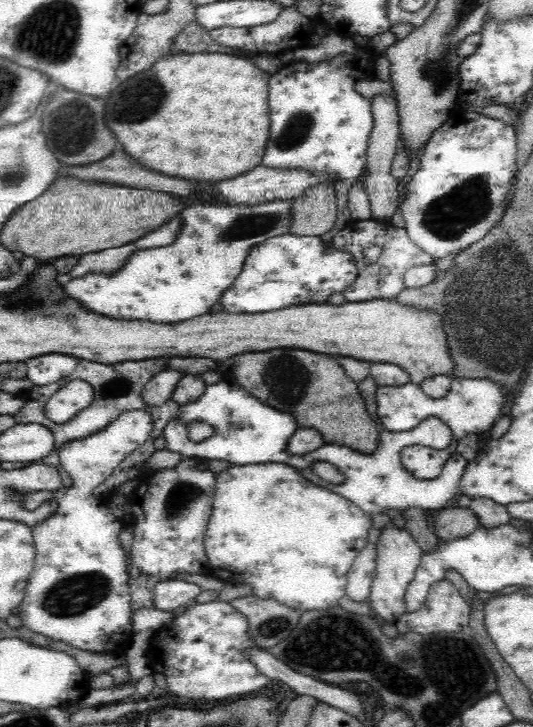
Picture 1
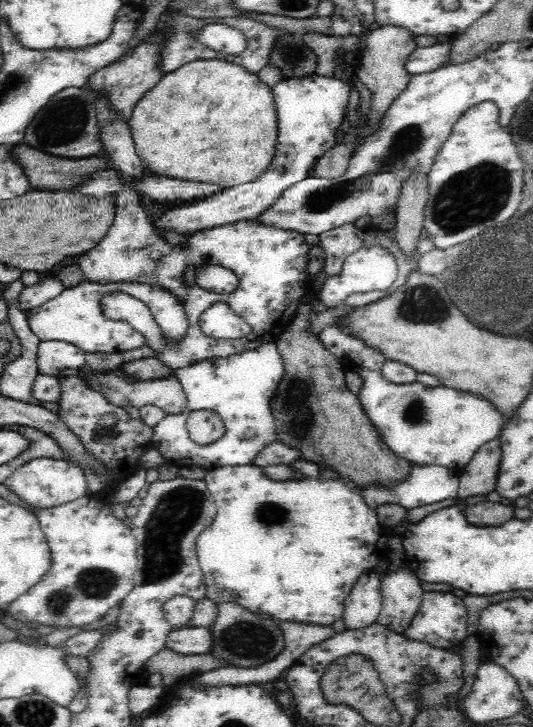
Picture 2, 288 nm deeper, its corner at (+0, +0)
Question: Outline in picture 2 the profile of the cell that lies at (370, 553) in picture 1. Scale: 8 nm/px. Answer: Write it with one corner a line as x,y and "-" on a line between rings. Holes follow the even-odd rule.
376,572
362,574
346,600
346,630
362,630
378,624
382,608
382,576

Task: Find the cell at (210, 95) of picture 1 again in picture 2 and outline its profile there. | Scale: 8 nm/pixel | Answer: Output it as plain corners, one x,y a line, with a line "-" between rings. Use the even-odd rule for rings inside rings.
194,60
166,74
142,96
128,126
136,152
140,154
142,164
148,168
146,172
152,170
154,174
178,180
208,182
226,188
254,182
258,176
262,176
274,158
278,136
276,106
270,88
244,66
230,64
226,60

